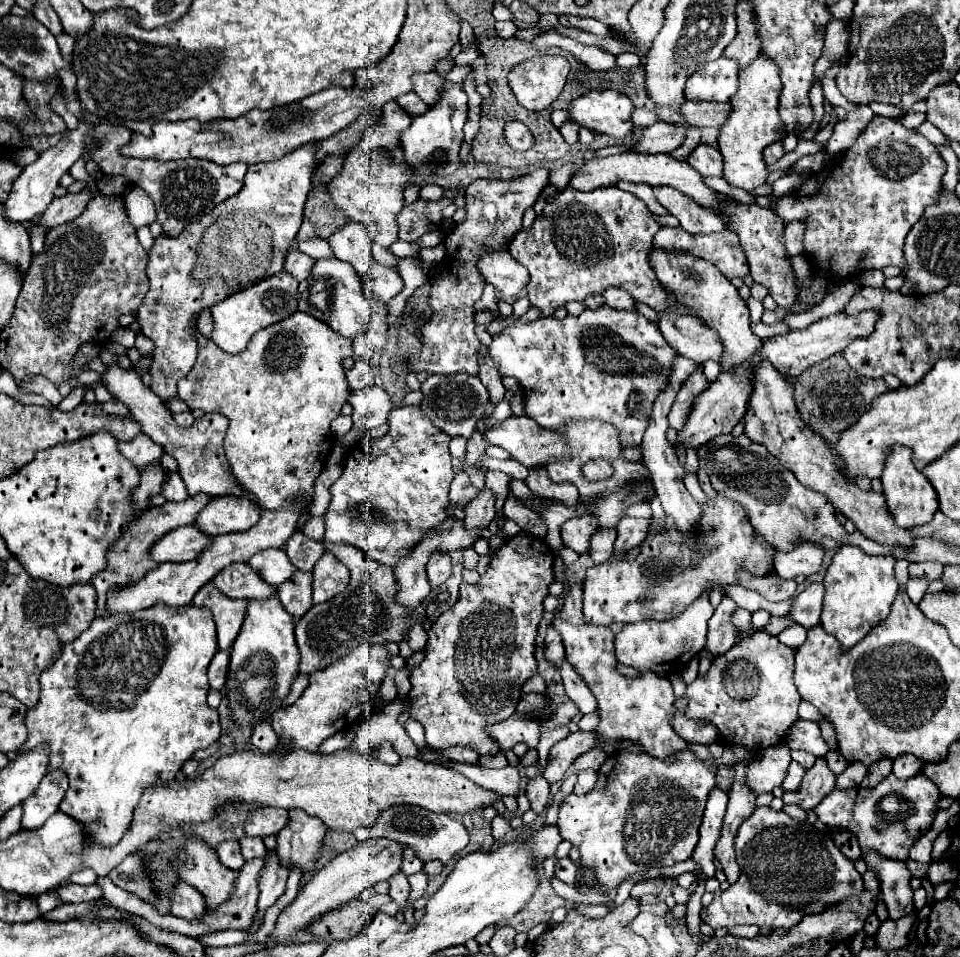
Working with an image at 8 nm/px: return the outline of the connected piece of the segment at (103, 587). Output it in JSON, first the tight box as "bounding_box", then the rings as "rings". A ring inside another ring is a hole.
{"bounding_box":[91,495,211,617],"rings":[[[197,495],[197,497],[189,497],[183,503],[171,503],[167,501],[163,507],[151,507],[147,509],[147,513],[143,513],[143,517],[139,517],[133,525],[129,525],[127,531],[123,531],[119,535],[119,539],[109,547],[107,551],[107,567],[103,571],[99,571],[93,579],[91,585],[97,591],[97,609],[95,609],[95,617],[103,617],[107,615],[107,593],[113,587],[127,587],[131,583],[137,583],[139,579],[143,579],[143,575],[147,575],[151,569],[157,567],[157,563],[151,563],[151,559],[147,559],[147,551],[151,549],[151,543],[155,543],[155,539],[163,537],[165,531],[177,529],[181,525],[187,523],[195,523],[197,513],[209,503],[211,497],[207,495]]]}

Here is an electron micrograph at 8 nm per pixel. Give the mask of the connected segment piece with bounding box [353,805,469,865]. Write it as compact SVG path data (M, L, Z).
M393 805L393 807L385 809L371 827L357 827L353 833L355 833L357 841L367 841L371 837L393 839L397 843L413 847L423 861L439 859L445 865L453 859L453 855L457 851L461 851L469 843L469 835L467 835L467 829L463 823L459 823L457 819L453 819L449 815L439 817L433 811L427 811L427 809L421 809L415 805Z

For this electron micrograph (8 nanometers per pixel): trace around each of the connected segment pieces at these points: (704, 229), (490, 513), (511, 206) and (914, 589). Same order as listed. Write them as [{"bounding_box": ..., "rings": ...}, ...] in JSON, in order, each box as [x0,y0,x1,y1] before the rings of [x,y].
[{"bounding_box":[653,187,727,233],"rings":[[[653,187],[657,201],[679,219],[681,227],[689,233],[715,233],[727,229],[727,225],[719,219],[719,215],[711,211],[703,211],[697,203],[691,203],[687,195],[671,189],[671,187]]]},{"bounding_box":[465,487,497,529],"rings":[[[485,487],[485,489],[477,491],[477,495],[465,505],[467,527],[483,527],[485,529],[497,515],[495,501],[497,501],[497,497],[491,489]]]},{"bounding_box":[407,169,549,375],"rings":[[[535,169],[529,175],[515,177],[515,179],[477,179],[465,189],[467,201],[467,217],[447,233],[443,239],[445,245],[445,259],[433,269],[431,277],[431,293],[429,293],[429,307],[431,315],[419,327],[421,351],[415,353],[407,367],[413,373],[427,371],[427,373],[441,373],[441,375],[455,375],[455,373],[469,373],[477,375],[479,363],[479,339],[475,335],[475,309],[473,303],[481,297],[485,279],[477,269],[477,261],[483,253],[489,251],[507,251],[509,241],[515,233],[523,229],[521,217],[525,209],[529,209],[541,191],[549,185],[549,171]]]},{"bounding_box":[905,577,929,603],"rings":[[[911,577],[911,579],[907,581],[907,589],[905,589],[905,591],[907,591],[907,595],[909,595],[909,599],[911,599],[913,603],[919,603],[919,599],[923,599],[927,587],[929,587],[929,579],[927,579],[927,577],[921,577],[921,579]]]}]

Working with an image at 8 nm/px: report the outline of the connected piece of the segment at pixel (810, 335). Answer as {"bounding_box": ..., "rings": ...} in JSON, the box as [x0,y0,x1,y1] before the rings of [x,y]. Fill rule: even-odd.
{"bounding_box":[763,309,879,377],"rings":[[[873,309],[861,311],[857,315],[837,313],[837,315],[819,319],[803,331],[789,331],[787,335],[767,339],[763,343],[763,359],[769,359],[777,371],[781,371],[789,377],[799,377],[807,367],[811,367],[815,363],[821,363],[823,359],[827,359],[835,353],[841,353],[853,339],[869,335],[869,331],[875,329],[877,319],[879,319],[879,313],[873,311]]]}

